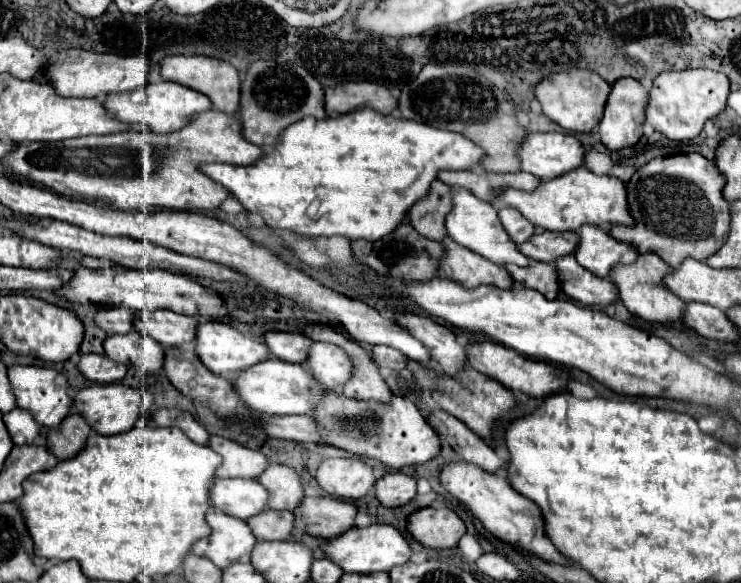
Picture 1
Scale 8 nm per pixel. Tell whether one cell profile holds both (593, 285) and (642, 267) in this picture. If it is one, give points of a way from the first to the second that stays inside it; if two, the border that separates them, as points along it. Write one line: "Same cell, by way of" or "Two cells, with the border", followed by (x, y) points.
Two cells, with the border (609, 277), (611, 279), (611, 282), (613, 282), (617, 289), (617, 302)

